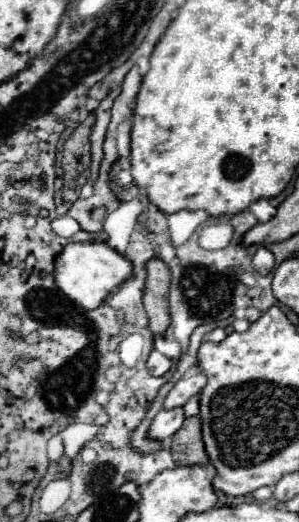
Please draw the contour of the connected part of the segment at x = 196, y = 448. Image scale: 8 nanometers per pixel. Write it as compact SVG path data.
M187 418L181 430L171 438L171 454L177 466L195 466L207 464L209 458L201 440L201 420Z

